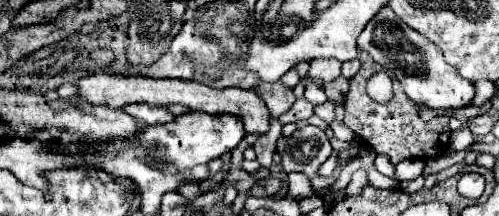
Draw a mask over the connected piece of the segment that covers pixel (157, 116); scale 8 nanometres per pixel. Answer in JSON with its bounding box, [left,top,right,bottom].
[122,103,174,125]

